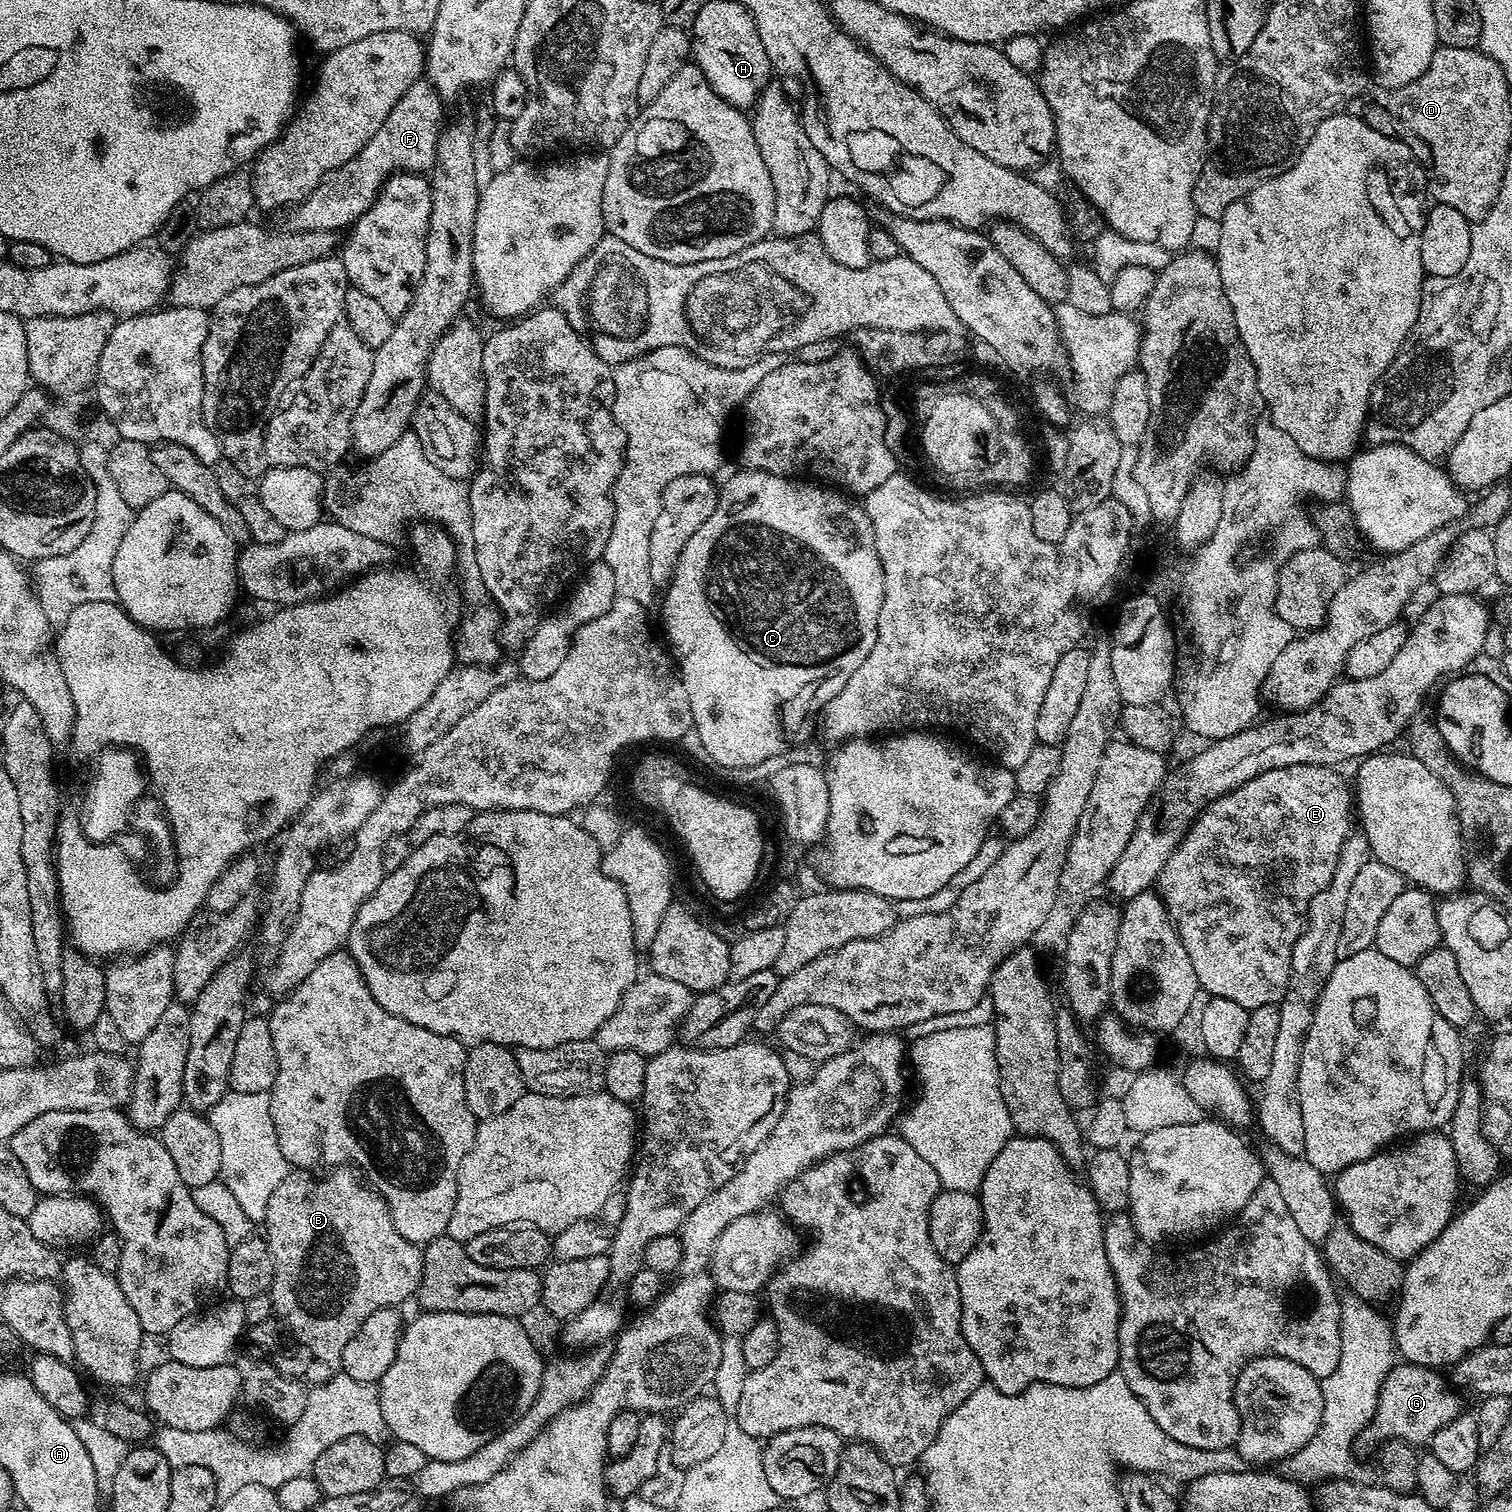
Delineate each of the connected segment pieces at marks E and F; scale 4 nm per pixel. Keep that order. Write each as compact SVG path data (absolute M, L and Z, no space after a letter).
M1303 764L1302 766L1275 768L1274 771L1267 771L1266 774L1251 779L1238 790L1211 801L1208 807L1201 812L1199 819L1192 824L1183 842L1167 860L1158 881L1158 892L1186 946L1186 954L1190 954L1190 962L1194 966L1194 974L1198 978L1200 987L1205 993L1208 991L1209 997L1230 998L1230 1002L1238 1002L1238 1006L1251 1010L1267 1004L1279 1005L1280 999L1286 994L1292 971L1293 946L1304 928L1309 902L1329 885L1337 866L1338 854L1341 853L1342 846L1353 831L1352 794L1336 772L1339 771L1329 765Z
M418 82L410 86L394 110L390 110L386 122L378 126L378 134L374 134L374 138L370 138L370 142L366 142L366 146L362 146L362 150L348 164L333 172L307 199L287 213L287 227L297 232L336 232L340 228L347 229L356 223L359 216L366 214L366 210L370 210L391 176L397 172L427 173L436 161L438 138L445 123L443 107L445 105L440 95L432 89L431 84Z

